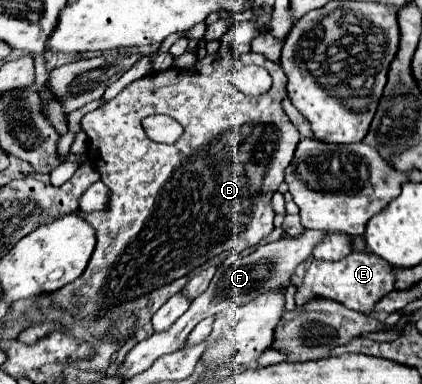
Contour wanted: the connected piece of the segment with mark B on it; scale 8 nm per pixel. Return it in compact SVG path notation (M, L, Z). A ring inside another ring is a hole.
M248 52L244 54L244 60L238 56L230 56L228 60L228 56L224 56L212 74L200 74L186 68L168 68L164 72L148 74L134 80L116 98L82 118L82 130L90 138L90 160L100 170L100 178L108 186L110 198L104 210L84 214L86 222L96 230L98 242L86 268L86 272L92 272L90 280L72 292L72 306L78 310L76 316L94 322L100 316L106 316L110 308L150 294L152 290L190 274L194 268L222 252L240 252L254 246L272 232L274 210L270 198L282 184L284 168L290 164L300 142L298 130L288 122L288 116L282 110L284 96L286 76L282 68L264 54ZM242 62L264 66L270 72L274 82L266 94L252 98L234 88L230 74L240 68ZM150 114L172 116L182 124L184 134L170 146L150 140L140 124L142 118Z

